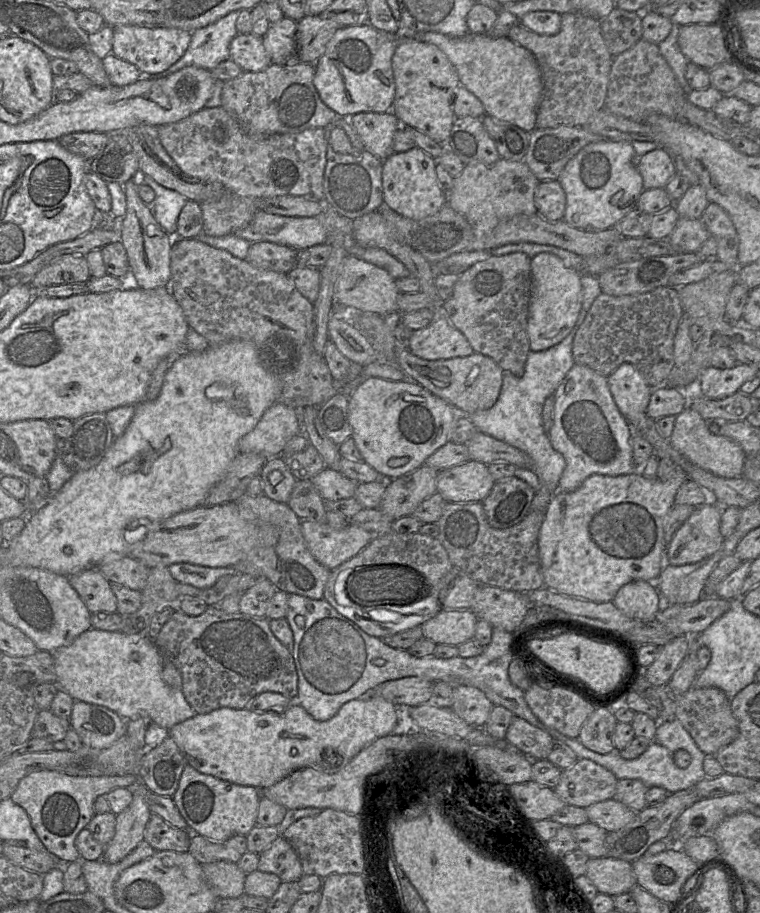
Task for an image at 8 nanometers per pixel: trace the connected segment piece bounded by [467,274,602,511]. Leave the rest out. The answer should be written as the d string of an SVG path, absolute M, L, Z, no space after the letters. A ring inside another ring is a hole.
M581 274L582 306L572 331L557 345L544 351L529 351L522 376L503 372L503 381L496 403L487 410L467 415L478 432L487 434L510 444L526 453L532 462L532 470L541 486L535 491L530 511L545 510L553 494L557 492L559 479L565 469L565 458L550 444L543 427L542 409L545 400L553 396L556 389L575 364L572 345L576 332L582 325L592 303L602 293L598 278Z

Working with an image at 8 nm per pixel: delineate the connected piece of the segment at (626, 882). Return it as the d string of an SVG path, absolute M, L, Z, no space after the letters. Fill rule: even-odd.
M612 857L590 858L585 876L598 893L610 897L629 893L637 885L632 863Z

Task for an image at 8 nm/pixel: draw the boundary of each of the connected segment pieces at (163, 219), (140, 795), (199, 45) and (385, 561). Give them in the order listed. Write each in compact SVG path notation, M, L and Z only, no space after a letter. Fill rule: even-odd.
M139 174L135 183L138 185L141 182L150 186L155 193L154 201L147 204L153 217L167 234L175 237L177 219L188 199L180 193L158 184L152 178Z
M141 783L132 791L131 804L116 815L115 835L105 846L102 856L105 862L121 861L144 840L145 828L152 814L146 802L147 790Z
M232 11L220 18L216 22L199 28L191 32L191 41L183 56L168 69L154 76L144 76L149 78L159 78L172 74L187 66L196 66L209 71L213 70L219 63L229 58L229 45L232 39L238 34L236 29L236 21L240 11Z
M387 530L375 534L357 555L331 570L323 598L368 635L384 638L421 626L442 610L439 602L440 581L451 569L448 553L437 538L419 532L398 534Z

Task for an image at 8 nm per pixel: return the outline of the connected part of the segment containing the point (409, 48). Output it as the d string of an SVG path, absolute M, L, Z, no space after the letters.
M400 39L392 56L395 98L391 112L402 127L414 128L446 144L455 120L454 99L460 85L457 71L436 46L415 39Z

